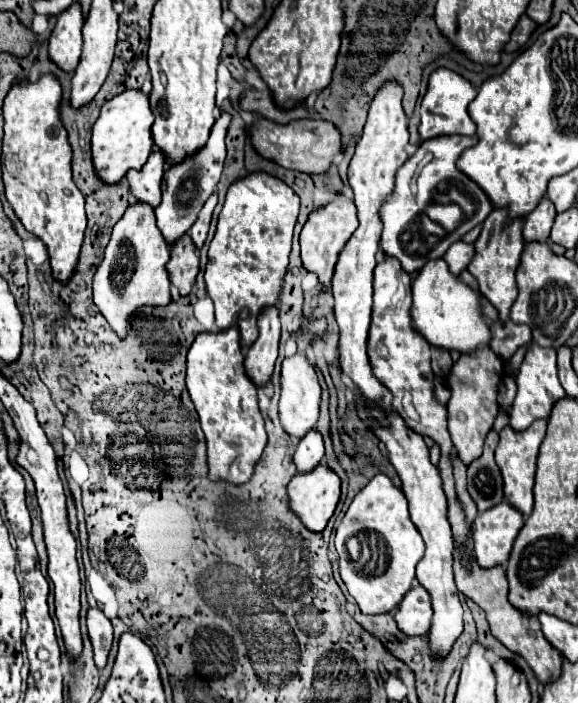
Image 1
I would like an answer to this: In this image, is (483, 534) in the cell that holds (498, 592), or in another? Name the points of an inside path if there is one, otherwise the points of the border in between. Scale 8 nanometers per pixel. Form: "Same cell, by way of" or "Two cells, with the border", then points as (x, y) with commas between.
Two cells, with the border (473, 538), (474, 556), (476, 556), (477, 565), (480, 568), (490, 569), (494, 568), (494, 566), (505, 566)

